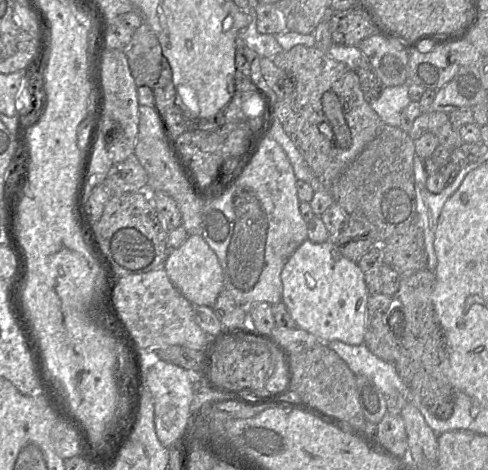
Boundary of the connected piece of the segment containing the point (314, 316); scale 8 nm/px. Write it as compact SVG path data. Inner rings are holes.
M306 239L289 257L280 277L283 284L282 301L298 328L313 334L324 343L364 343L370 293L358 264L345 258L333 239L323 243Z

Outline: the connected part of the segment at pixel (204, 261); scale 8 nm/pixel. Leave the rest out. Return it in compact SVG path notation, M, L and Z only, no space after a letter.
M190 233L180 247L170 250L162 267L173 285L191 304L212 307L224 289L223 271L218 257L198 233Z

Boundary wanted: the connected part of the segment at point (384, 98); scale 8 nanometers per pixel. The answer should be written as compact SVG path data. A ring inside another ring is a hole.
M414 83L384 87L379 98L374 102L369 102L384 124L400 126L400 114L411 102L408 94L410 84Z

